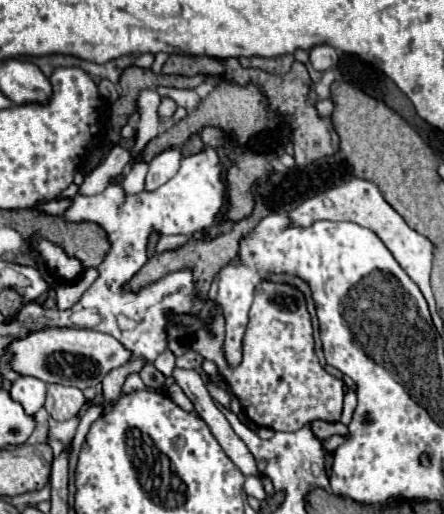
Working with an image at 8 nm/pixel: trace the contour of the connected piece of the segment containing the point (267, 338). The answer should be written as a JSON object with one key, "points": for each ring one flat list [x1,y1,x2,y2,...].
{"points":[[261,282,255,288,255,302,249,314,249,332,245,332,245,356,241,366,229,368,223,358,223,338,225,338,225,318,221,314,221,306,215,304,211,308,211,320,205,328,197,330,191,338,191,348,199,352,205,360,215,362,219,374,225,378,227,392,241,402,245,414,257,424,271,430,299,430,305,424,311,424,317,418,323,420,339,420,343,408,343,382,327,374,315,352,313,352,313,330,311,330,311,316,307,310,305,294,291,284,277,284,277,282]]}

